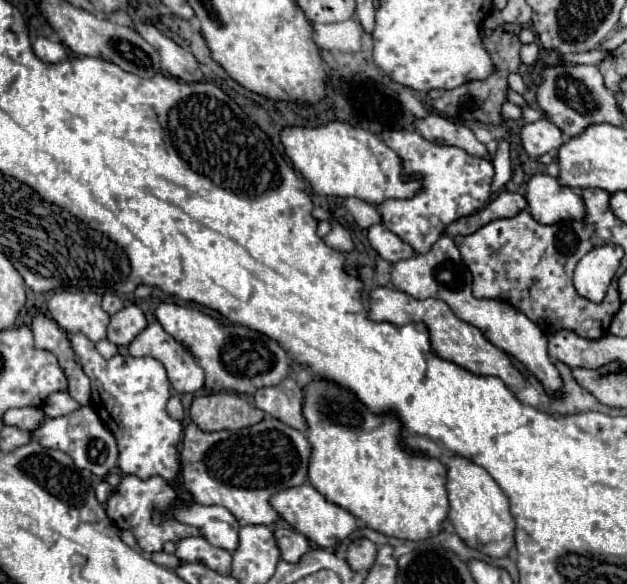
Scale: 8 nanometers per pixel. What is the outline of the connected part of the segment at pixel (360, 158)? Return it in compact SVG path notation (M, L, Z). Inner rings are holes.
M328 121L318 127L286 125L280 131L280 141L294 169L308 179L318 195L340 199L358 197L378 205L384 199L412 197L422 185L418 177L410 181L402 179L402 161L388 145L382 143L382 139L366 129L352 127L350 123Z

